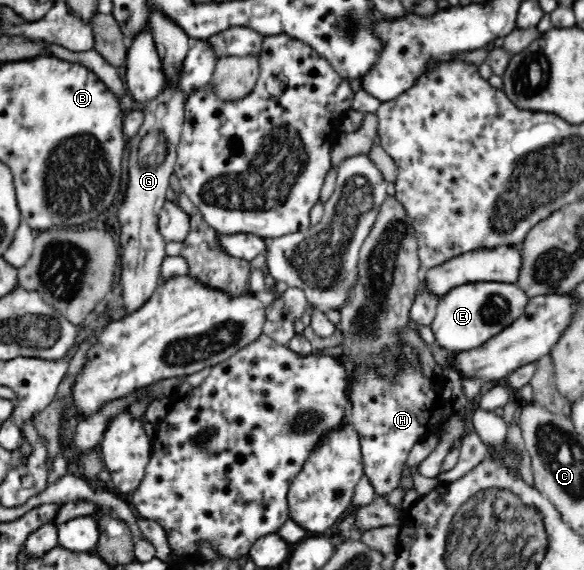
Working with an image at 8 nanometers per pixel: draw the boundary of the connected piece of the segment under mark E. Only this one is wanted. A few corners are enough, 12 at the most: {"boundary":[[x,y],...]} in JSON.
{"boundary":[[517,284],[459,285],[430,325],[449,352],[478,348],[526,312]]}

